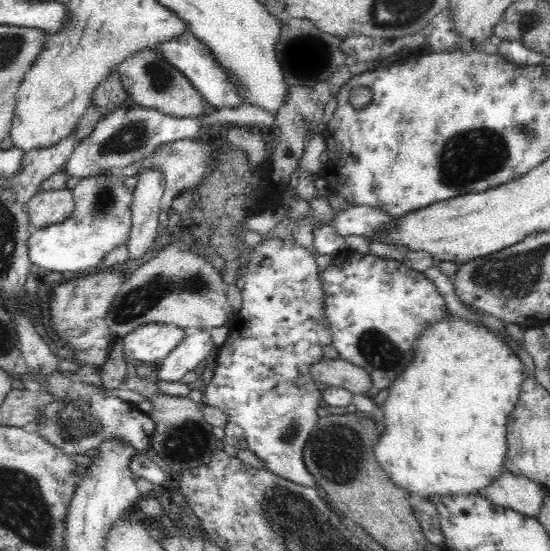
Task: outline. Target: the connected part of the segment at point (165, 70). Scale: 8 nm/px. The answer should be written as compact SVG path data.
M145 49L136 52L118 68L118 75L123 89L134 102L143 108L157 109L166 115L174 117L200 117L210 110L199 91L190 80L171 63L165 61L156 49Z

